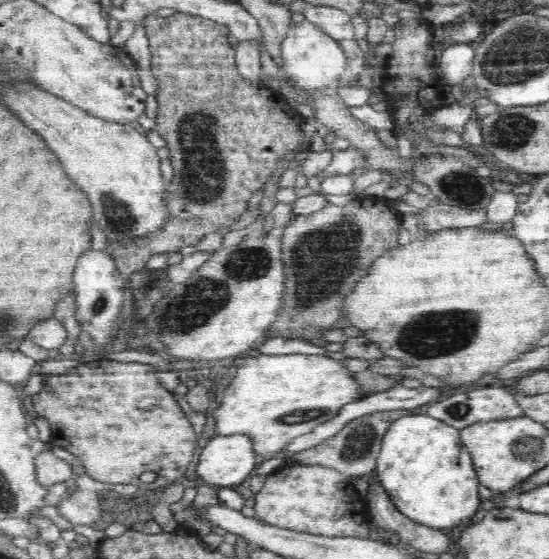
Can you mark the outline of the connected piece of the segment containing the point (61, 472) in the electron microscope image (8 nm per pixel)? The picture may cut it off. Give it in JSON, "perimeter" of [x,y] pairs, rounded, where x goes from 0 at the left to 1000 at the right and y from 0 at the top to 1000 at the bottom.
{"perimeter":[[[95,801],[75,807],[64,818],[66,859],[73,868],[87,871],[100,864],[124,862],[129,864],[131,837],[118,823],[98,816]]]}

